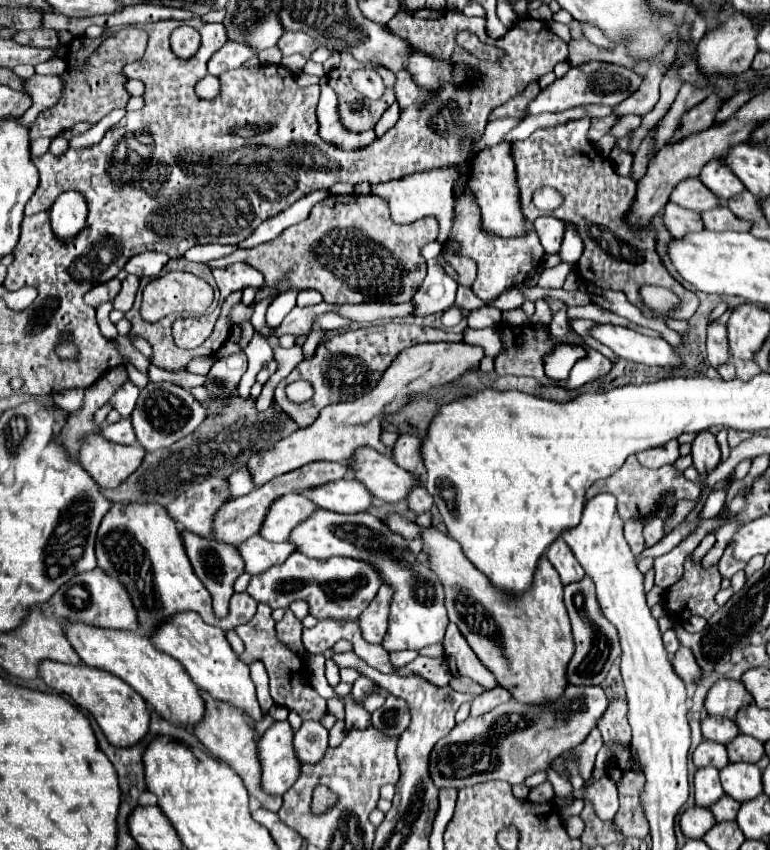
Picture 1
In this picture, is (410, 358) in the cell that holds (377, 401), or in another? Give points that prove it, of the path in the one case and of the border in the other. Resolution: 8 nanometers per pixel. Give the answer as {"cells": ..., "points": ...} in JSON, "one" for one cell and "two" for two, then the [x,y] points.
{"cells":"one","points":[[398,381]]}

